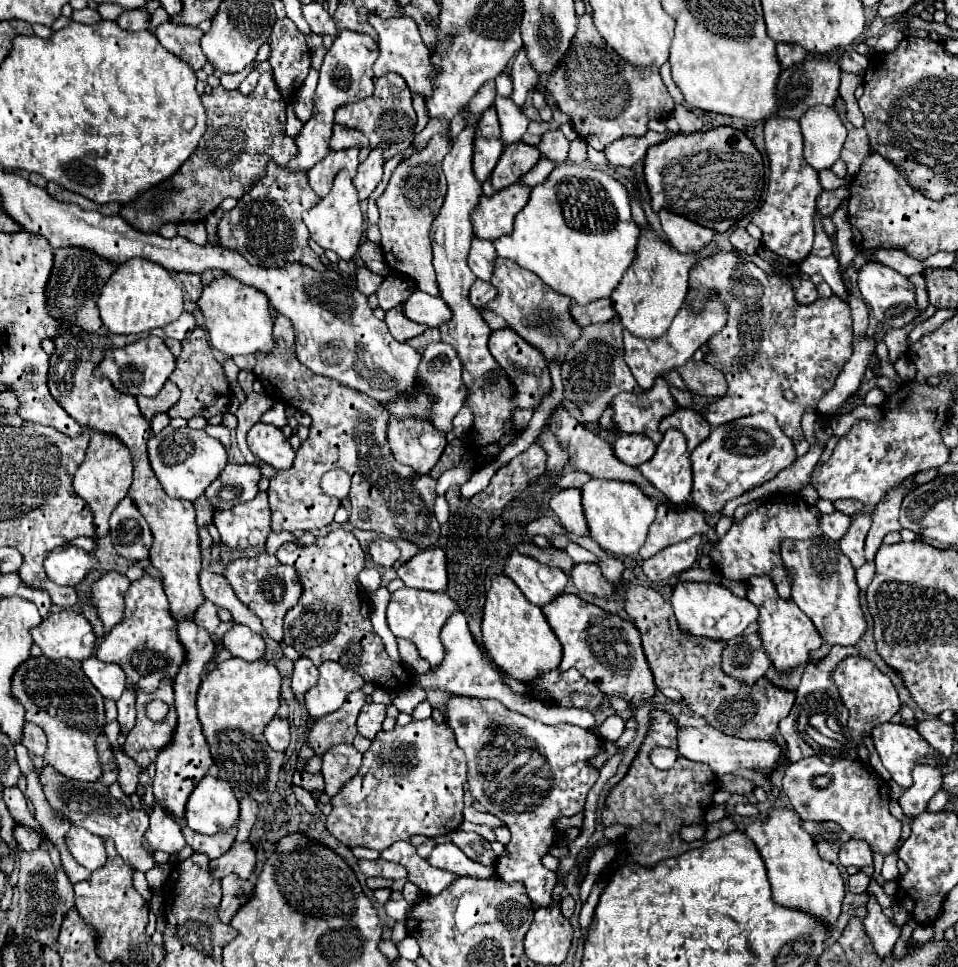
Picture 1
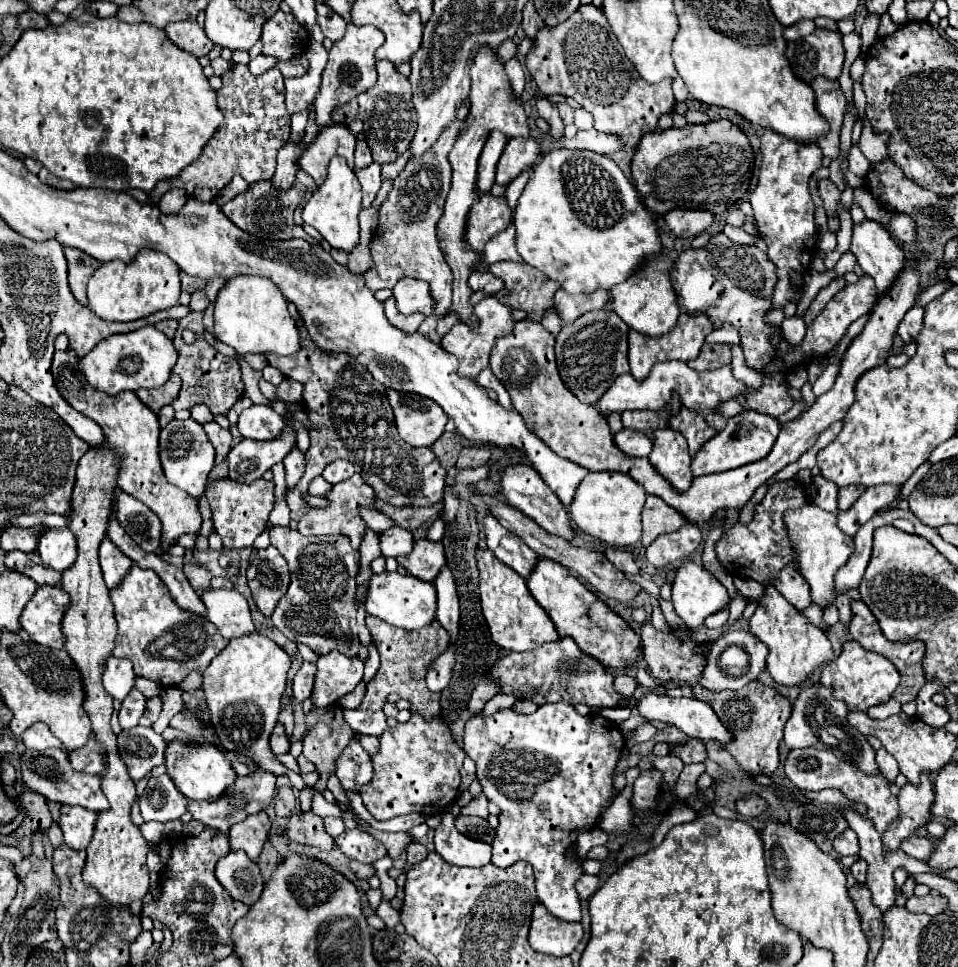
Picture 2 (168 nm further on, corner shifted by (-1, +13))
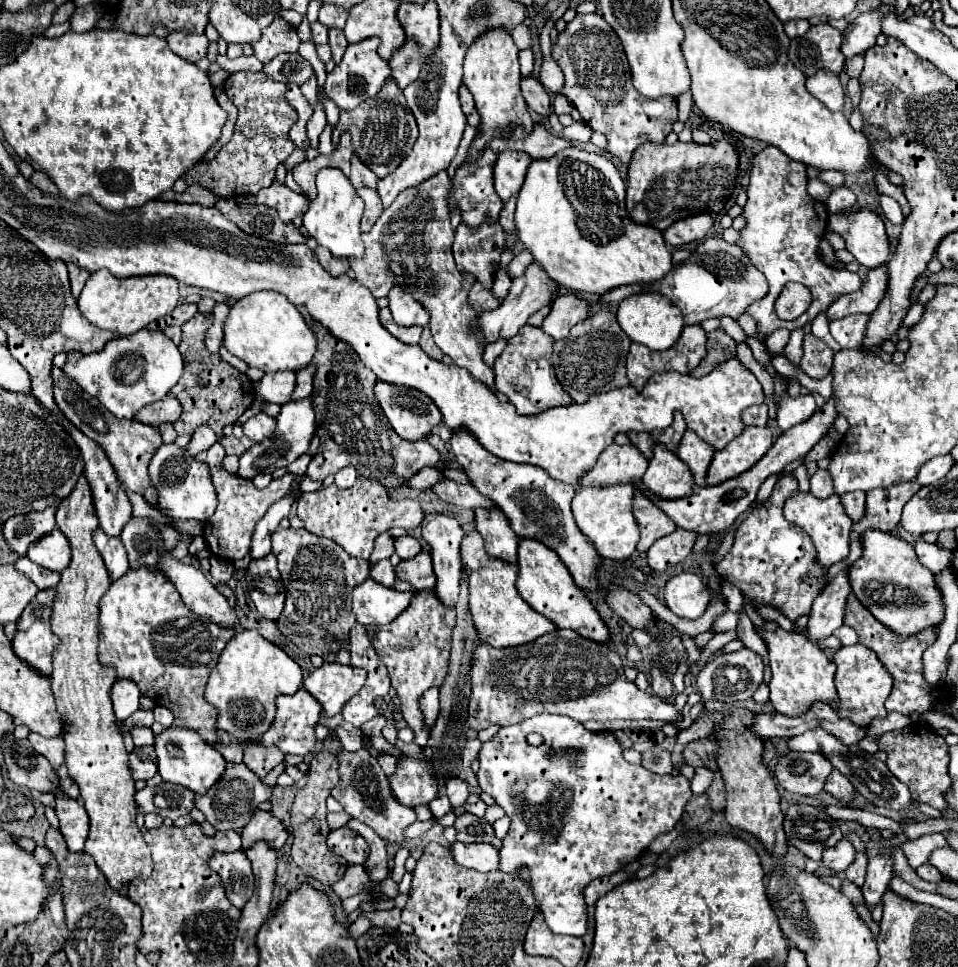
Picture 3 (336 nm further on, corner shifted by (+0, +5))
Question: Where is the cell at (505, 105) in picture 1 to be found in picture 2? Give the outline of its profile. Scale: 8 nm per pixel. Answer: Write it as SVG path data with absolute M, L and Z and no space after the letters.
M518 55L506 63L506 73L508 73L508 79L510 79L516 95L522 95L522 91L524 91L524 65Z

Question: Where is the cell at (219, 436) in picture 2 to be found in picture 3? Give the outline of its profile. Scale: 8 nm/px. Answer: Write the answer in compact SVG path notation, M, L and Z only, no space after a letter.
M219 441L215 445L211 445L207 451L197 455L199 461L205 461L209 465L213 485L215 485L215 491L219 497L217 511L211 515L211 519L207 519L207 523L203 527L203 539L215 557L233 563L237 559L243 559L249 553L251 535L255 531L257 521L267 513L269 505L273 505L275 501L279 501L281 497L285 497L289 493L289 487L293 483L293 475L287 473L283 479L273 479L265 489L255 489L255 485L251 481L243 481L237 475L227 473L221 465L223 457L225 457L225 449Z

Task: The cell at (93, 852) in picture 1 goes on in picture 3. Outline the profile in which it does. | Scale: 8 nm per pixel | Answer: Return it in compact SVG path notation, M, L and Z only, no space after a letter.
M57 797L55 813L59 817L61 833L65 837L67 849L71 849L71 853L83 851L85 839L89 835L89 819L87 819L85 807L75 799Z

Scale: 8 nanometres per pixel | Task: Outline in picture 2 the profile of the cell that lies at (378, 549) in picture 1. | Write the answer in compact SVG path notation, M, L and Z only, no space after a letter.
M392 527L380 535L380 547L384 557L408 555L414 547L414 535L404 527Z

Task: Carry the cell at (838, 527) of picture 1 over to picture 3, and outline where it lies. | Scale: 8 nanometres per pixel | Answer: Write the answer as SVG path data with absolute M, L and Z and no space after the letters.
M819 469L813 477L811 477L811 495L819 497L819 499L827 499L831 497L833 491L833 483L831 483L831 475L823 469Z

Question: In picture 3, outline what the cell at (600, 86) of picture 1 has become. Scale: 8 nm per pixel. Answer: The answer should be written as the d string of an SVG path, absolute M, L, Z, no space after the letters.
M577 15L573 21L567 23L565 31L559 33L553 49L551 49L551 57L555 59L555 63L561 67L563 75L565 75L565 85L559 91L563 97L567 97L573 107L581 113L583 121L593 129L599 131L607 137L607 151L613 153L613 157L617 157L623 163L629 163L633 157L633 151L641 145L641 143L663 143L665 137L671 133L673 123L677 121L677 105L673 97L659 97L659 99L647 99L643 95L639 95L639 91L635 91L633 83L631 83L631 71L629 71L629 63L625 57L625 51L619 43L617 33L607 25L607 21L599 15Z

